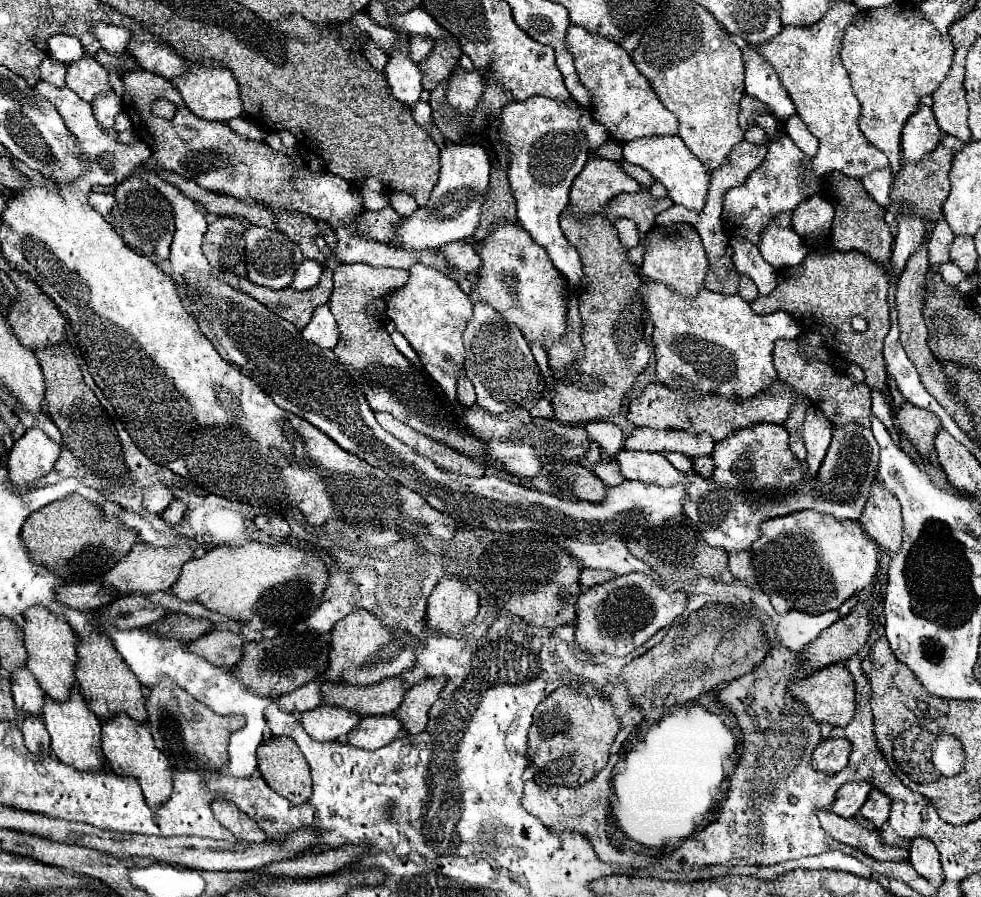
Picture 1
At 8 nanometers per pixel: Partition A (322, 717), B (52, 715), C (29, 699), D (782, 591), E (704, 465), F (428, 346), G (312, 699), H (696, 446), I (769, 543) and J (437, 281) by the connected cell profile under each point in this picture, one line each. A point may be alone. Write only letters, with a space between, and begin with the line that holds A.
A
B
C
D I
E
F J
G
H

